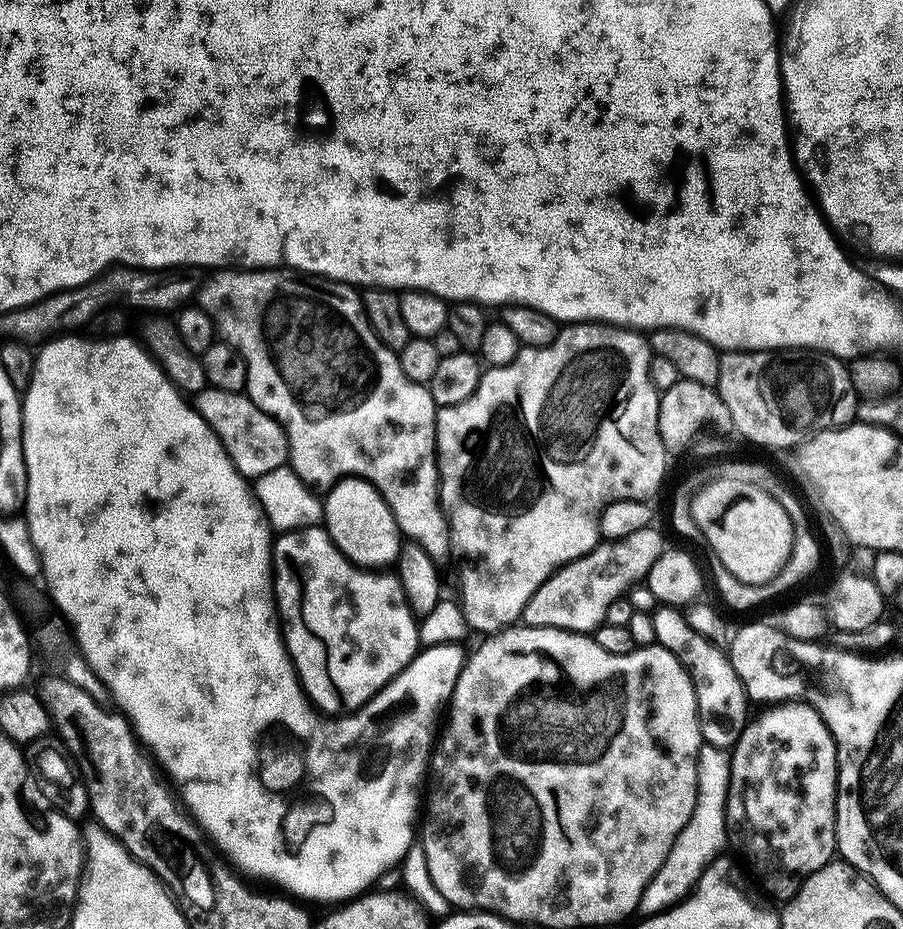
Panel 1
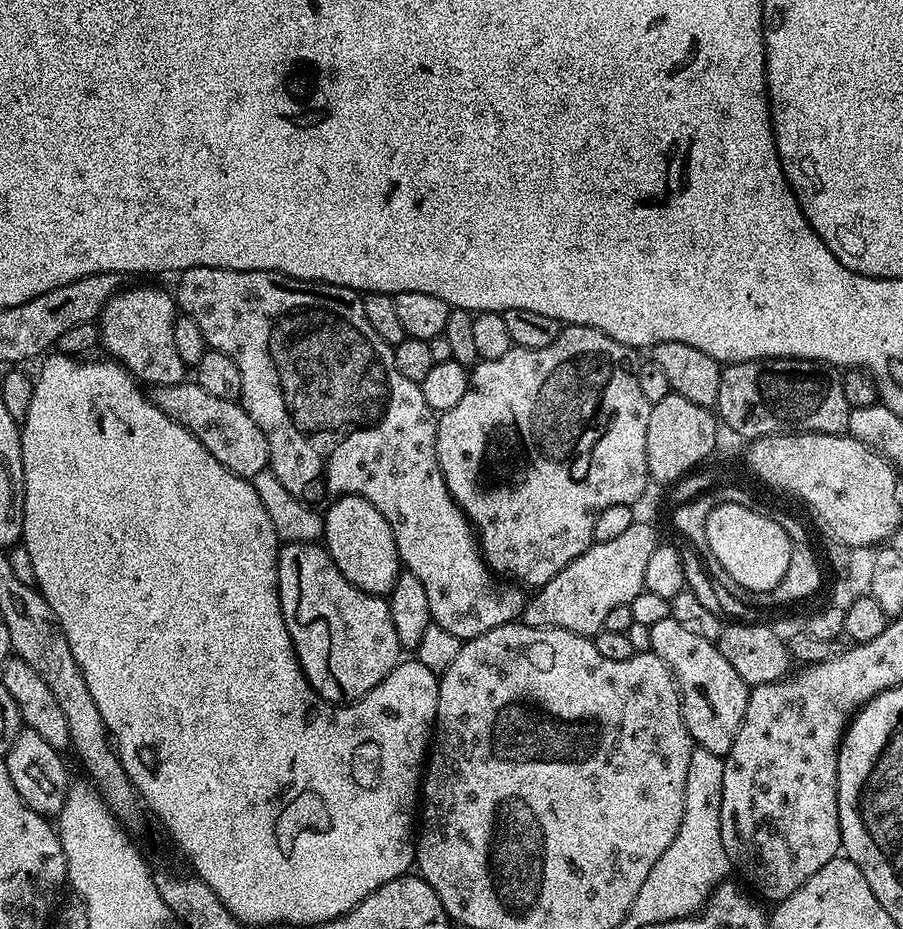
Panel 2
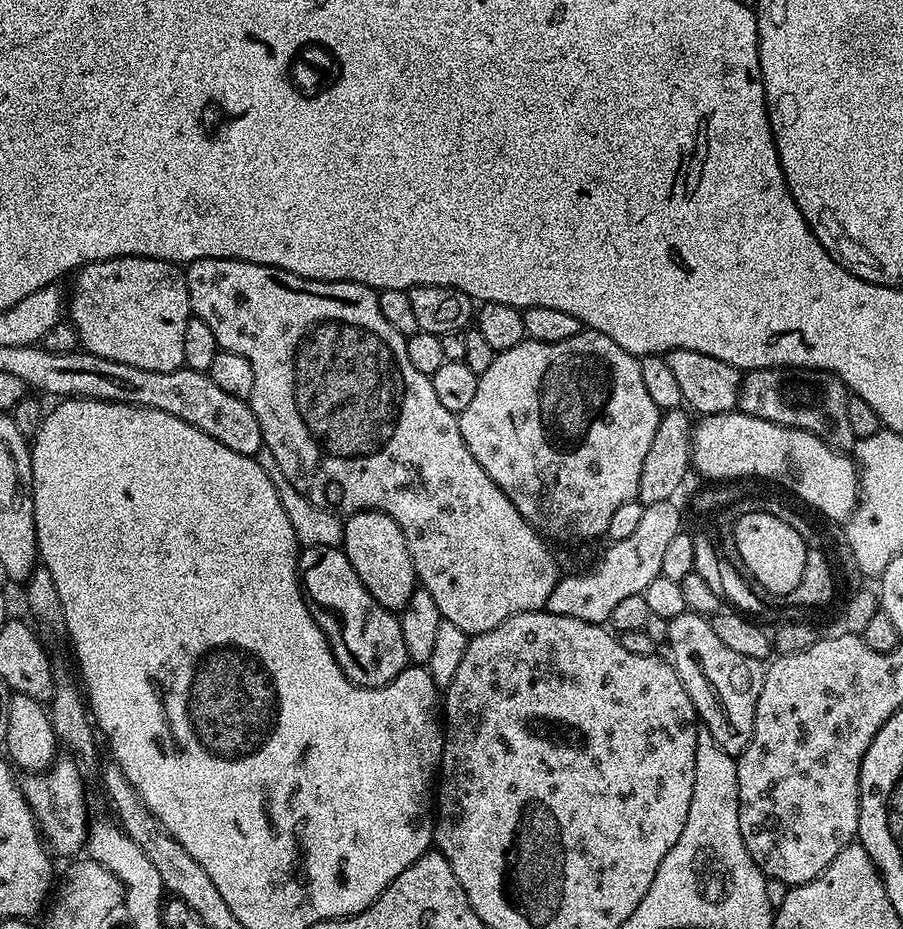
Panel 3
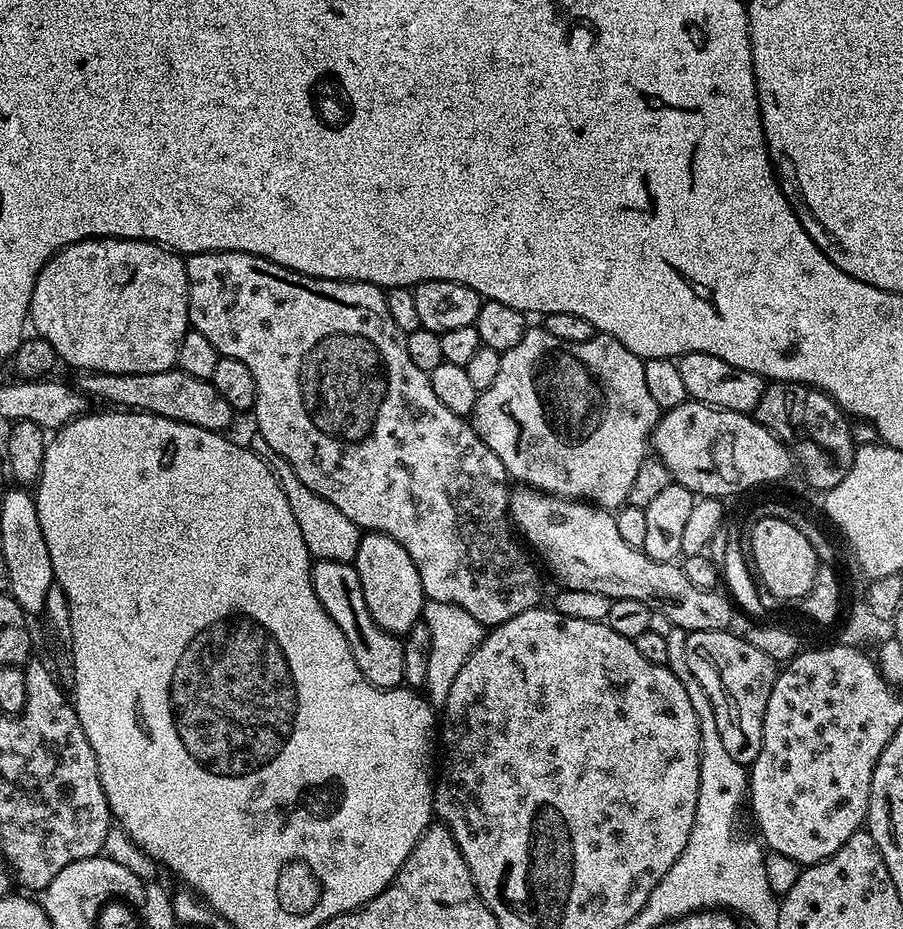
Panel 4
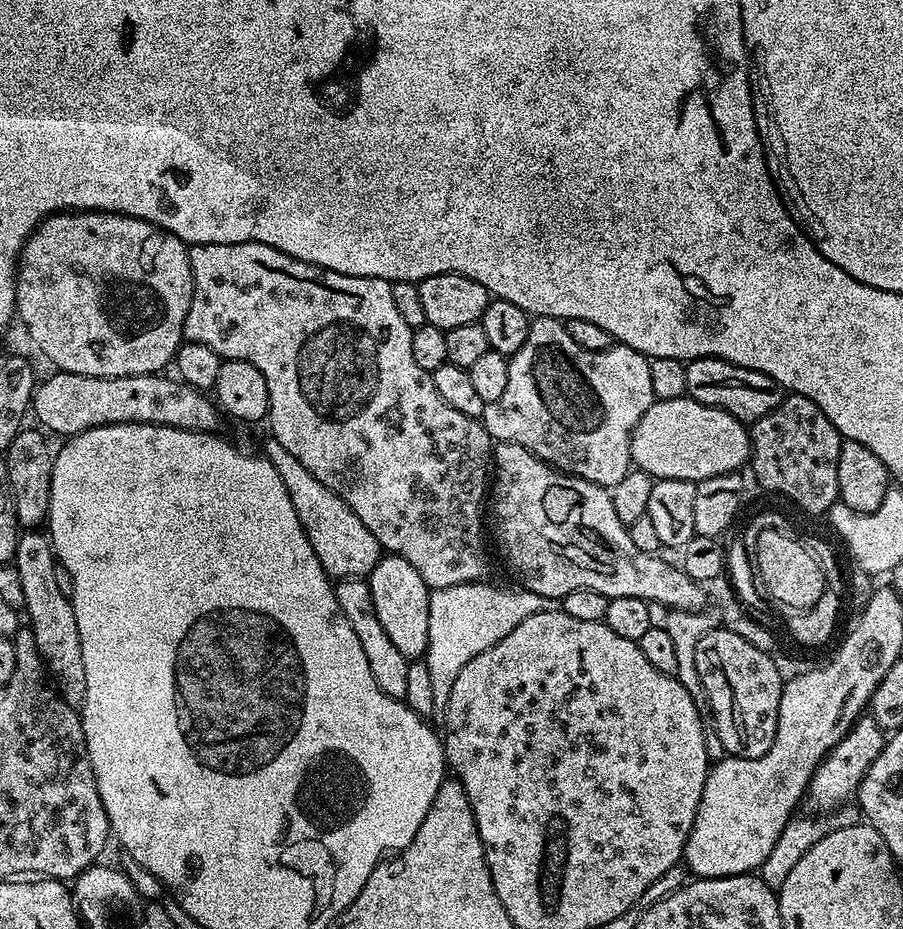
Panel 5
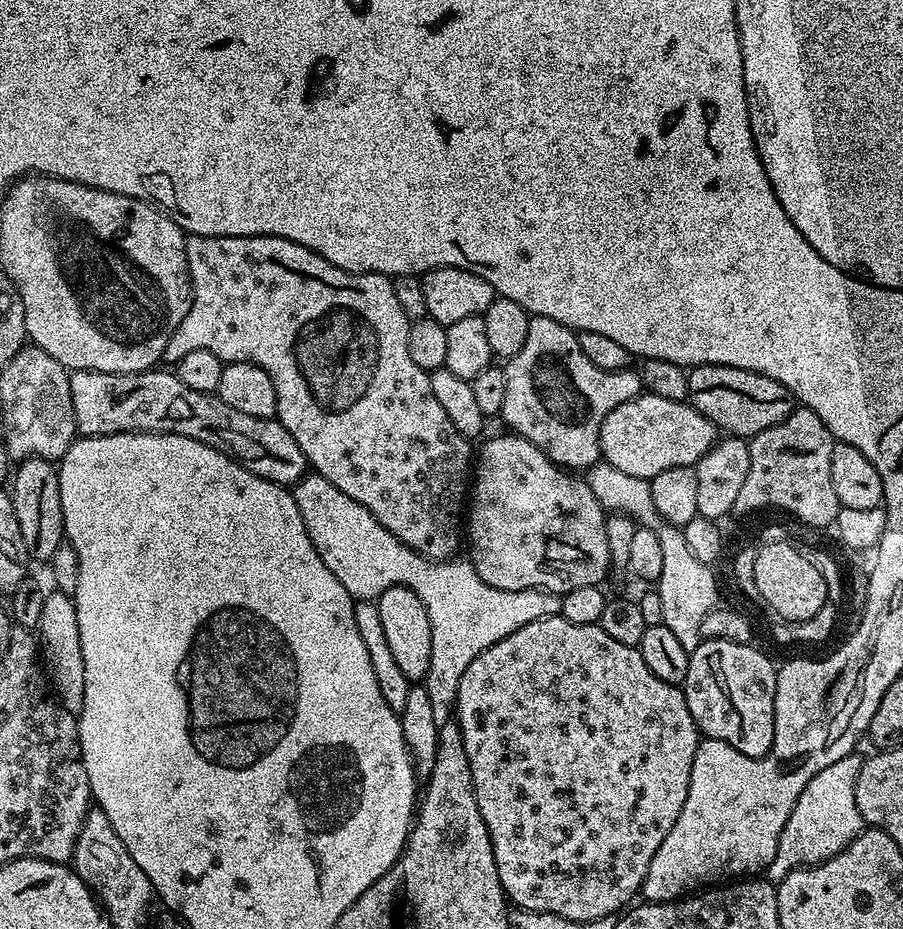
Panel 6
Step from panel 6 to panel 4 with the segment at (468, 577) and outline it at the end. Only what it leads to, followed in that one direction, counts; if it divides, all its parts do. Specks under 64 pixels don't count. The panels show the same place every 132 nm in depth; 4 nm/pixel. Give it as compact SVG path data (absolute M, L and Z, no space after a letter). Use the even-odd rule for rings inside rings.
M265 451L263 458L268 463L268 468L278 478L282 490L286 494L286 502L290 502L290 510L294 510L294 519L298 521L298 530L302 530L302 542L306 542L306 550L316 560L333 560L343 564L352 564L358 554L362 530L334 502L326 502L310 486L298 478L298 474L288 465L286 458L282 458L277 452ZM428 600L424 605L422 622L430 630L430 658L426 662L426 682L423 691L426 699L433 709L443 709L446 698L450 694L450 686L454 678L458 678L458 670L470 658L470 654L484 641L486 635L485 625L474 618L474 614L466 614L464 608L456 604L439 604Z

